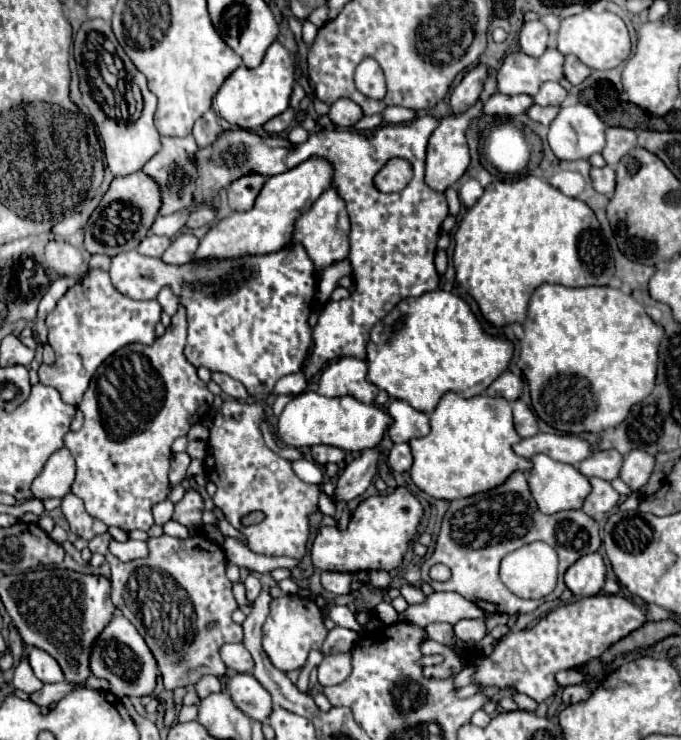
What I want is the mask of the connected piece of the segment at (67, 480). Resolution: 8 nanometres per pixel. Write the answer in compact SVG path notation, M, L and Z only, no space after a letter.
M63 446L47 460L41 474L33 480L31 492L35 498L63 498L75 480L75 460Z

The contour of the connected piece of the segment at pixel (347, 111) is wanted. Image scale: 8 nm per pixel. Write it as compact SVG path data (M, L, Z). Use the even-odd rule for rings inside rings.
M339 98L337 102L331 104L329 110L329 118L343 128L353 128L361 118L363 118L363 110L359 104L355 104L349 98Z

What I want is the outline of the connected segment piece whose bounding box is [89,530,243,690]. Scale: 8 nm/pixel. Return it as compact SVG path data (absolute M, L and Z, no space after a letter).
M189 532L191 536L187 540L165 534L161 538L149 538L149 556L131 562L121 562L109 552L111 534L89 540L89 550L101 552L107 558L113 586L111 600L145 638L159 664L165 690L195 686L207 674L225 678L227 666L219 656L219 648L227 642L243 640L241 626L231 620L237 602L231 592L231 582L225 576L225 552L201 532Z

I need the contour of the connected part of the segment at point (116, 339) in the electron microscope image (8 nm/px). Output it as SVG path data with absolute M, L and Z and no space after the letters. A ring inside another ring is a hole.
M93 268L75 282L63 298L59 298L53 312L47 314L45 324L49 328L49 344L57 356L55 366L43 364L39 368L39 380L45 386L53 386L63 402L77 406L89 386L91 376L95 370L119 348L141 342L151 344L155 342L155 326L161 320L161 306L159 302L139 302L127 298L115 290L109 280L109 274L101 268Z

